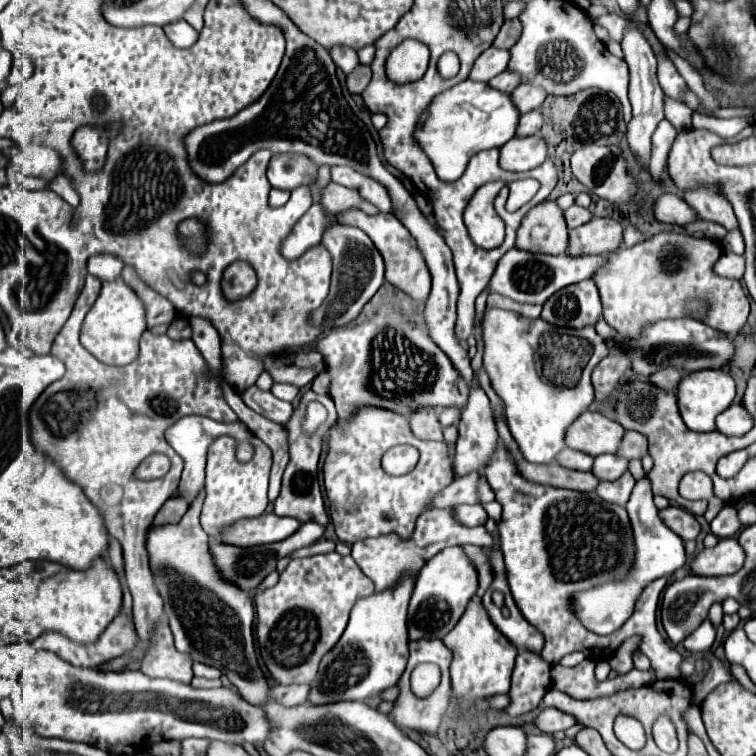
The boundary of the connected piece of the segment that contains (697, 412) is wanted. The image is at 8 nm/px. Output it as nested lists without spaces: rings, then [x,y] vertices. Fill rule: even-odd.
[[[698,370],[684,376],[676,396],[684,424],[696,432],[712,432],[716,430],[716,416],[724,412],[736,396],[736,382],[726,370]]]

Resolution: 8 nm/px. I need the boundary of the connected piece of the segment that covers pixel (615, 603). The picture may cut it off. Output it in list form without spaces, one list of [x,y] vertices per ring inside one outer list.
[[[648,478],[636,482],[632,496],[626,504],[626,510],[630,516],[632,536],[634,536],[634,546],[636,546],[636,556],[634,556],[632,568],[620,580],[602,582],[590,590],[582,590],[572,596],[572,612],[594,634],[612,634],[614,630],[618,630],[632,616],[642,590],[656,578],[672,576],[686,562],[684,542],[680,540],[680,536],[676,532],[672,532],[660,520],[660,512],[652,502],[652,490],[650,490]]]

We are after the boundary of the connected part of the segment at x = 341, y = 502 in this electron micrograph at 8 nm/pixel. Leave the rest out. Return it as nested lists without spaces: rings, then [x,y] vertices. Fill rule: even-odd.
[[[364,408],[364,412],[360,412],[360,416],[354,418],[376,420],[356,428],[352,436],[348,434],[348,424],[342,426],[338,422],[330,430],[330,450],[324,464],[324,484],[330,498],[330,518],[336,536],[346,544],[354,544],[358,538],[386,536],[390,532],[406,540],[412,536],[418,516],[430,506],[434,496],[454,480],[448,446],[444,442],[426,442],[416,436],[412,438],[406,420],[402,420],[404,416],[396,416],[396,412]],[[350,438],[354,440],[354,446],[348,446]],[[396,444],[414,444],[420,450],[420,460],[414,472],[404,476],[390,476],[382,470],[382,454]],[[348,476],[352,484],[348,484]]]

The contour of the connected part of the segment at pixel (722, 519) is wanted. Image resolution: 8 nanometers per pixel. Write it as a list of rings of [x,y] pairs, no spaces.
[[[726,506],[712,522],[712,534],[716,534],[718,538],[726,538],[726,536],[736,536],[740,530],[740,522],[736,516],[736,510],[732,506]]]

